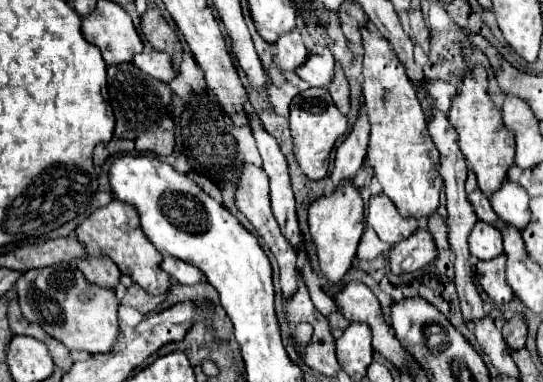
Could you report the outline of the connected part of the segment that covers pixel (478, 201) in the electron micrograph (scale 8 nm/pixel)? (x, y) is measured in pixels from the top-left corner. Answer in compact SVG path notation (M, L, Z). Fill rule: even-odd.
M468 169L468 179L466 179L466 195L468 195L468 201L474 205L476 209L476 215L478 219L488 219L488 221L494 221L494 213L492 213L492 207L490 203L486 201L486 197L480 193L478 185L476 185L476 175L472 169Z

